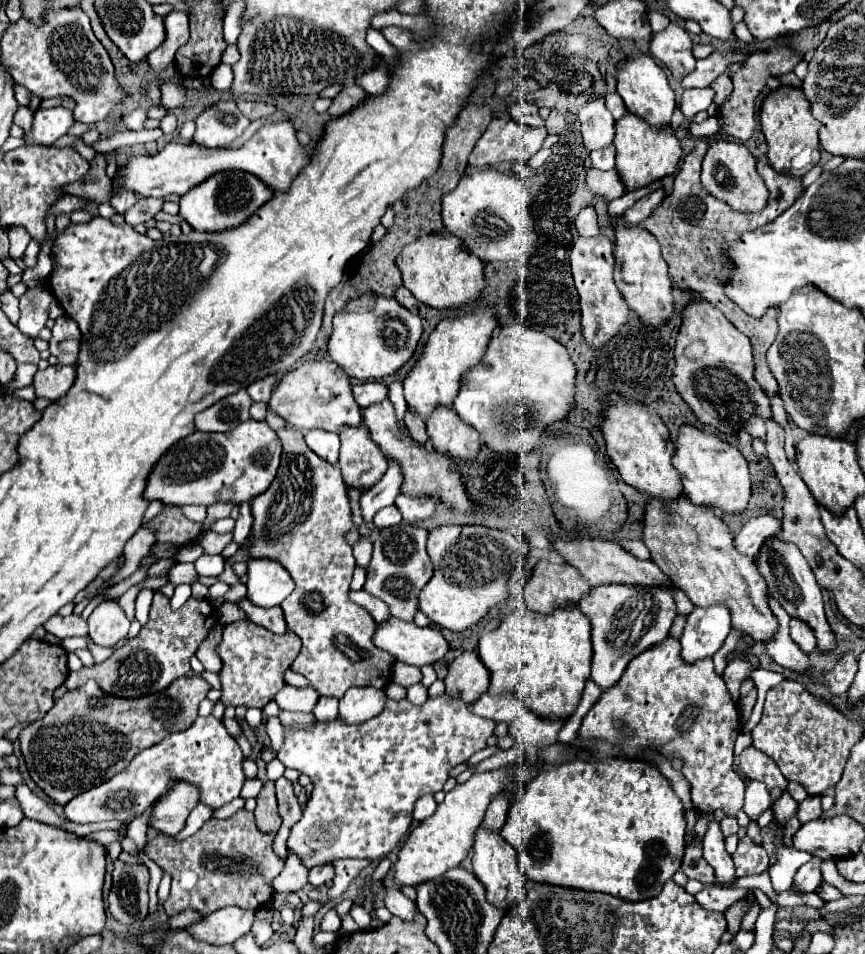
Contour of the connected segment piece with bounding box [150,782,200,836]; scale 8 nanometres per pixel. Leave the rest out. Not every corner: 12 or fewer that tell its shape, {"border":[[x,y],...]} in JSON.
{"border":[[178,782],[156,806],[150,824],[178,834],[200,800],[200,790]]}

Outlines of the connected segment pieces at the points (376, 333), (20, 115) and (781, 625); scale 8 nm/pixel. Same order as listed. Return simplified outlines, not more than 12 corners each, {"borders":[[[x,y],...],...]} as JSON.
{"borders":[[[362,294],[332,320],[330,360],[356,380],[402,368],[422,320]],[[19,106],[13,123],[28,131],[32,127],[34,112]],[[768,596],[778,620],[764,640],[768,656],[784,668],[813,670],[806,654],[790,638],[790,614]]]}

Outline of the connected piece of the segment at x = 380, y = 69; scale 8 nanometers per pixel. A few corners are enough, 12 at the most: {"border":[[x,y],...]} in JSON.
{"border":[[382,64],[356,80],[368,94],[382,94],[388,74]]}

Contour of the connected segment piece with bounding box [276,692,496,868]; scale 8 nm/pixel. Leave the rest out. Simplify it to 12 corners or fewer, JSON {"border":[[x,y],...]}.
{"border":[[446,692],[284,728],[314,786],[286,846],[384,858],[496,722]]}

